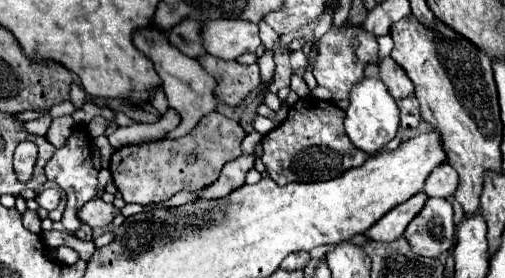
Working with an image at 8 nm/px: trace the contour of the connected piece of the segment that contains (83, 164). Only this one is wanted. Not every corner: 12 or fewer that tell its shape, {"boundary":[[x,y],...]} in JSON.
{"boundary":[[84,126],[70,134],[46,168],[66,192],[66,230],[82,222],[76,210],[98,192],[92,144]]}

